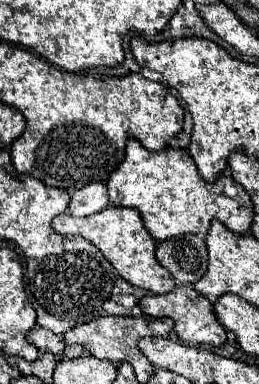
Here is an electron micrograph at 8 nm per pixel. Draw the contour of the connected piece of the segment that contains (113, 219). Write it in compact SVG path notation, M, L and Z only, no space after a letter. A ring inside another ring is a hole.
M107 207L95 215L81 217L81 219L71 217L71 215L59 215L53 219L53 229L67 237L79 235L79 237L91 241L107 257L107 261L117 269L117 273L133 287L145 289L153 295L165 295L165 293L173 291L173 287L175 287L173 275L165 267L161 267L155 257L157 241L147 233L147 229L143 227L141 215L135 209Z

